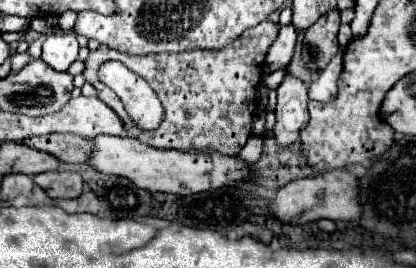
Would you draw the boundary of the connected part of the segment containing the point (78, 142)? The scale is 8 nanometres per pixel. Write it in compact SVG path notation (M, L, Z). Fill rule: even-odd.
M33 135L25 145L47 151L65 163L87 163L89 153L93 153L93 141L77 135Z

